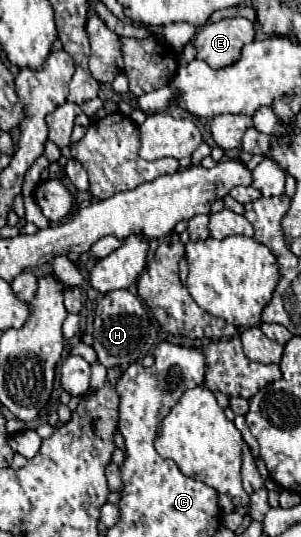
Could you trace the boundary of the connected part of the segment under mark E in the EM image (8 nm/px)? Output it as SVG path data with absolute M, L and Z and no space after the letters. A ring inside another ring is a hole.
M235 17L205 25L193 37L193 45L197 49L197 59L213 69L223 69L239 59L243 45L251 43L253 37L253 23L245 17Z

